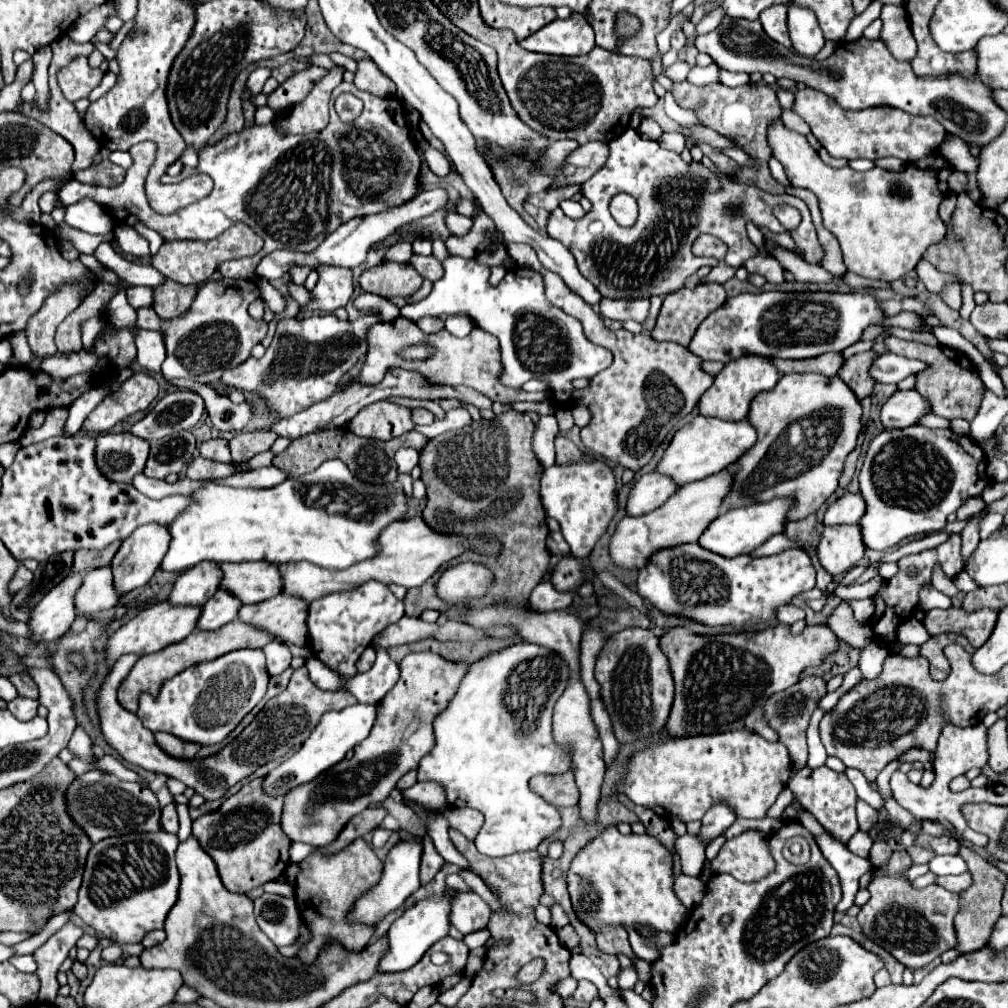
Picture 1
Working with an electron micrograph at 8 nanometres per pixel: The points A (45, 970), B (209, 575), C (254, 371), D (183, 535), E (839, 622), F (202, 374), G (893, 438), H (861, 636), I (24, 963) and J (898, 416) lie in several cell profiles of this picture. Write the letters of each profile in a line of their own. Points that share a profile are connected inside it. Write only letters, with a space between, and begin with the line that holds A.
A
B
C
D
E H
F
G
I
J

